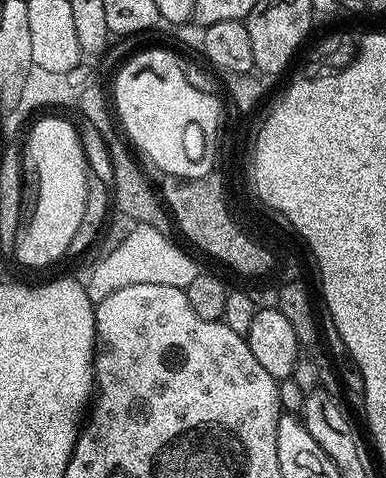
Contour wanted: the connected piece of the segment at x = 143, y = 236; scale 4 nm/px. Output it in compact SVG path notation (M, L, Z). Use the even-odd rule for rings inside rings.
M138 225L134 233L109 255L98 258L92 276L86 279L88 296L93 304L102 302L110 293L126 289L126 285L174 285L186 288L198 274L196 263L171 239L171 234L153 227Z

